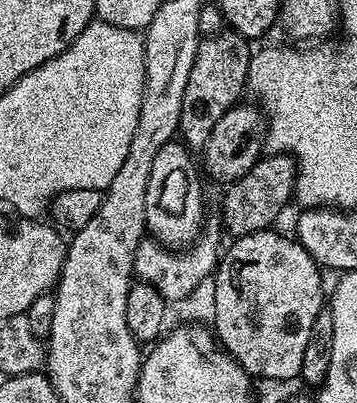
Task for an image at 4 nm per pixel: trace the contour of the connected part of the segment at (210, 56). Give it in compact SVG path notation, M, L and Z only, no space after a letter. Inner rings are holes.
M224 28L219 34L201 37L200 47L194 56L194 64L190 68L190 80L186 80L186 92L182 104L179 137L185 146L193 152L203 151L206 140L210 140L210 132L214 132L214 124L226 116L226 112L241 101L240 93L245 93L248 85L248 65L252 63L253 47L249 39L243 38L231 28Z

